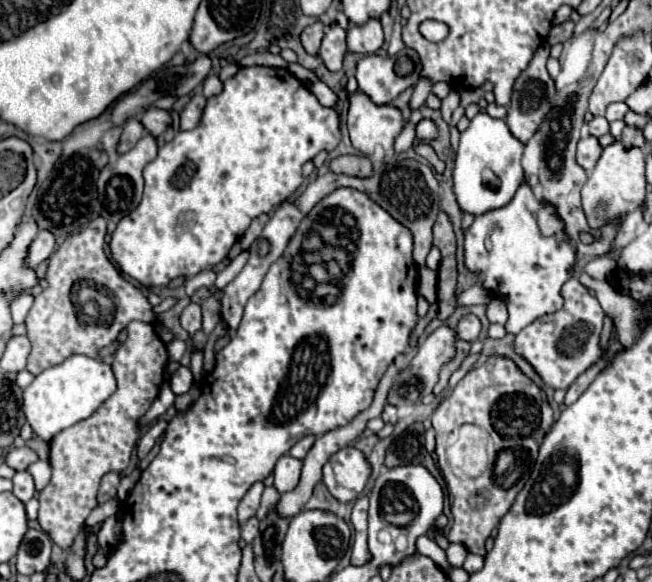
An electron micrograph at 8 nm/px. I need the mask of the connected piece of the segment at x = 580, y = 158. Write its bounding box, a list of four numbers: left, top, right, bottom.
[577,136,603,172]

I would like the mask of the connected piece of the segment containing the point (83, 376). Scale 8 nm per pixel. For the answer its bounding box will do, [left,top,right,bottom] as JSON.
[23,356,117,442]

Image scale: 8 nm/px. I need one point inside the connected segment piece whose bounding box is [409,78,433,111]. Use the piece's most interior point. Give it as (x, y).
(423, 88)

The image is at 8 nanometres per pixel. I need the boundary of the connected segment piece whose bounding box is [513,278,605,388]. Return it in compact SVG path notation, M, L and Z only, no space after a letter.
M569 278L563 284L561 296L561 310L533 320L519 334L515 334L513 340L515 354L525 358L533 366L537 376L551 388L567 388L579 374L583 374L591 364L595 364L601 354L599 332L605 318L597 298L591 296L577 278Z

